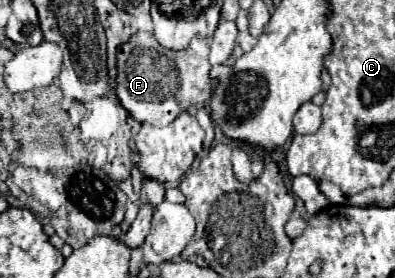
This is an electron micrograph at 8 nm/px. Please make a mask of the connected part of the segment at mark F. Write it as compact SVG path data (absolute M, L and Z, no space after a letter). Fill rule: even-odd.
M136 33L124 47L118 47L116 53L116 95L120 105L136 119L138 123L148 125L168 125L176 115L186 111L192 105L204 105L212 97L212 65L208 63L208 47L206 37L196 37L190 45L178 53L164 49L154 35ZM180 81L180 83L174 83Z

